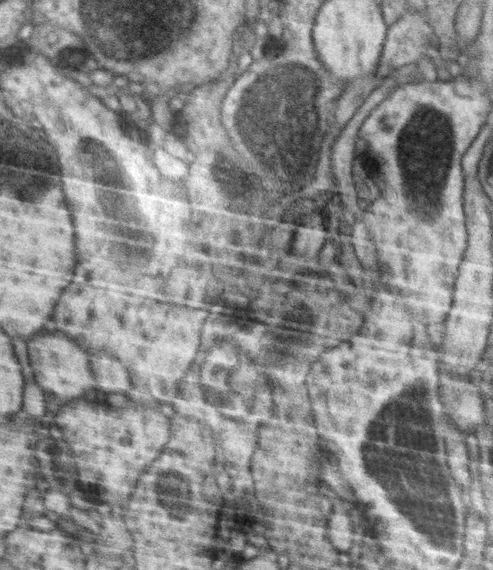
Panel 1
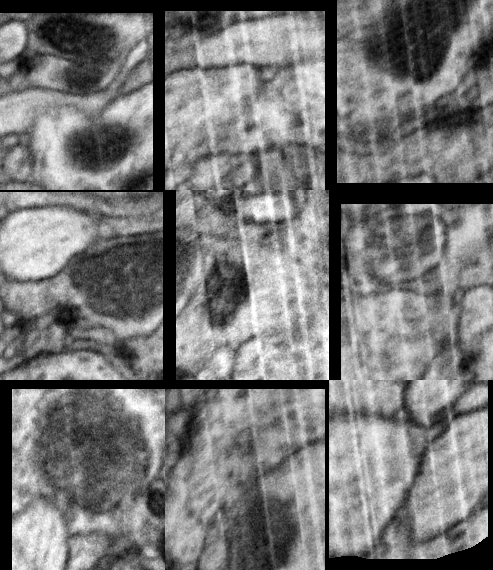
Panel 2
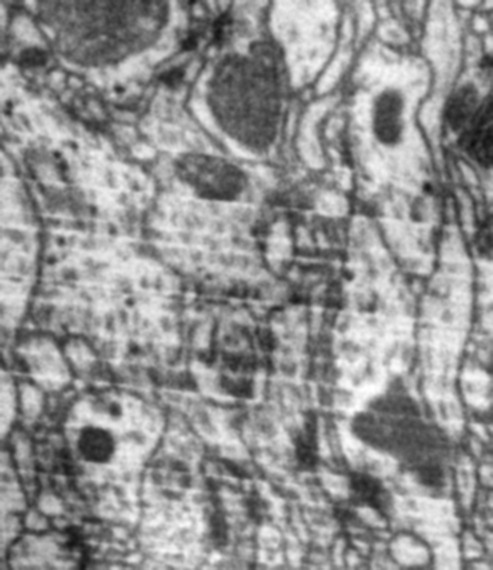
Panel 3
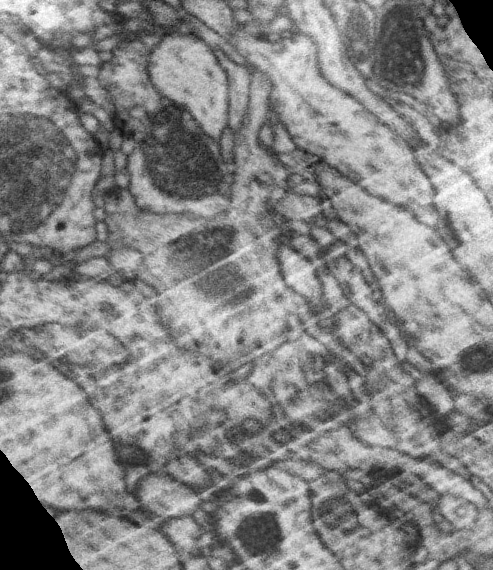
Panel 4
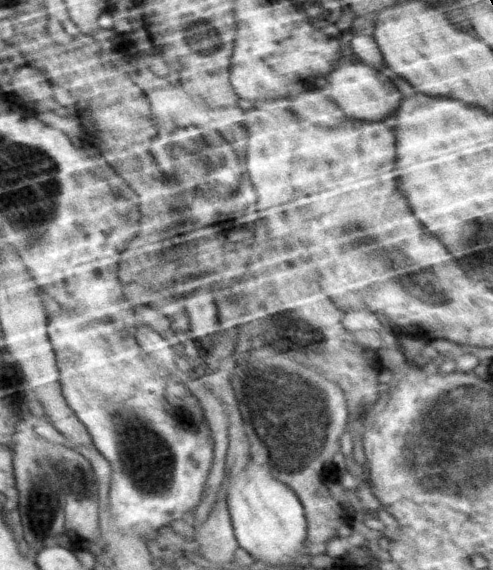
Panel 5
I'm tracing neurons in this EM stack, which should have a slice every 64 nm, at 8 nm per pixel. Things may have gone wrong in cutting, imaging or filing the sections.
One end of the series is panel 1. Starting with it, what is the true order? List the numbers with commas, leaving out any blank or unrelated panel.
1, 5, 2, 3, 4

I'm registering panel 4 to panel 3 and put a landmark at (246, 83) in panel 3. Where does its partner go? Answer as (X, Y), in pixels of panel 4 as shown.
(172, 152)

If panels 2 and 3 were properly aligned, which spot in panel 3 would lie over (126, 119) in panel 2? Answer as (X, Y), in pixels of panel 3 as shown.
(408, 148)

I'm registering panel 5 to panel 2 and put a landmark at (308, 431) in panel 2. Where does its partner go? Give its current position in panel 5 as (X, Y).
(402, 215)

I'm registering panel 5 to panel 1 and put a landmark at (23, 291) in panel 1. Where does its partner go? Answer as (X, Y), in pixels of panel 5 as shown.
(429, 139)

